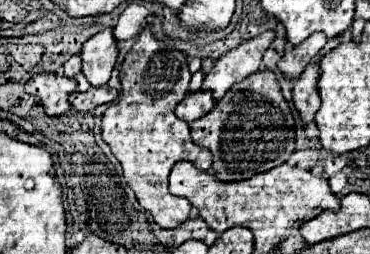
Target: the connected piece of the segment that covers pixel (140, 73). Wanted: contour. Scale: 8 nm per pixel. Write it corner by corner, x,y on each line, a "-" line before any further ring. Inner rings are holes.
150,28
142,30
120,68
122,92
102,116
102,138
122,164
126,184
134,190
140,206
152,214
154,222
164,228
176,228
190,218
190,202
168,192
168,174
180,160
188,160
200,170
212,166
212,156
190,140
188,124
174,114
176,104
186,96
190,84
188,58
170,50
166,42
156,40

